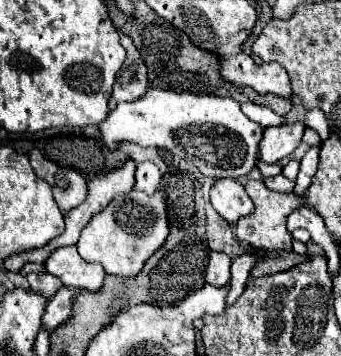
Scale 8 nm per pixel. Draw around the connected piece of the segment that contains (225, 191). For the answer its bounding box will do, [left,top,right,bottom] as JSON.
[211,180,253,224]

